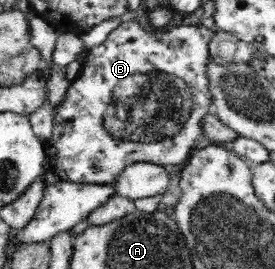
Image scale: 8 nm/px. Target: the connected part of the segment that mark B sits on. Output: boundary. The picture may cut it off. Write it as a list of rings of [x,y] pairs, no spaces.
[[[125,21],[114,29],[99,45],[93,46],[84,55],[82,65],[77,75],[70,80],[70,85],[66,89],[64,99],[53,109],[54,130],[49,141],[44,143],[45,153],[49,154],[51,168],[58,177],[58,181],[67,181],[72,183],[113,183],[116,177],[122,171],[137,162],[149,162],[157,165],[178,165],[182,161],[188,161],[191,153],[196,147],[196,142],[203,134],[203,121],[206,115],[212,113],[213,99],[209,88],[209,75],[207,72],[207,63],[210,61],[208,53],[208,43],[213,33],[203,25],[175,26],[165,31],[155,31],[152,28],[145,28],[140,22]]]

